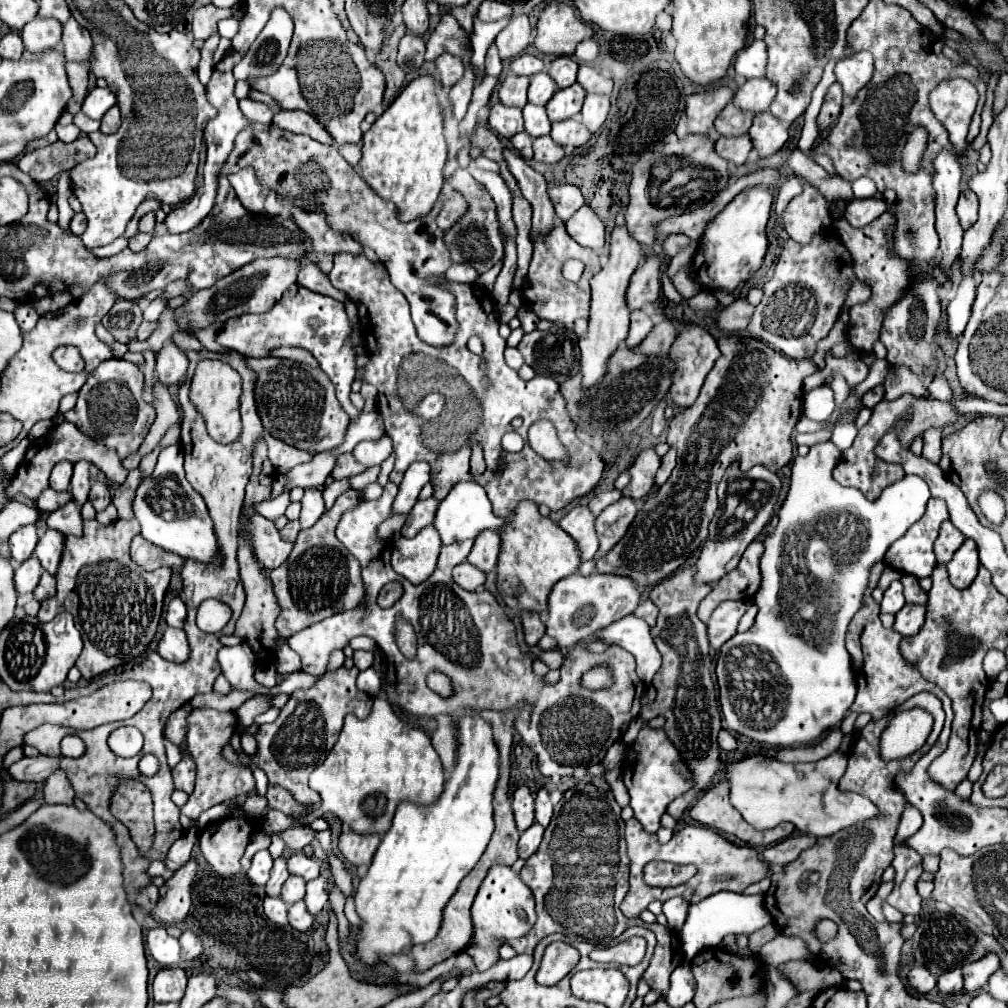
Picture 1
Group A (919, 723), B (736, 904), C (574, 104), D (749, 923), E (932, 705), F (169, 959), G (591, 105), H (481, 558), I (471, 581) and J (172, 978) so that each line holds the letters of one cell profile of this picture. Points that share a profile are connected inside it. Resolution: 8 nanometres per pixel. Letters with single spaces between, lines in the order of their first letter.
A
B D
C
E
F
G
H
I
J

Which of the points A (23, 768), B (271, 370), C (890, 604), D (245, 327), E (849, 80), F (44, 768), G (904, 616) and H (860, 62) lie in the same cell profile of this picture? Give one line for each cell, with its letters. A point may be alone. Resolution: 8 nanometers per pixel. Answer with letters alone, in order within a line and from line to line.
A F
B
C
D
E H
G

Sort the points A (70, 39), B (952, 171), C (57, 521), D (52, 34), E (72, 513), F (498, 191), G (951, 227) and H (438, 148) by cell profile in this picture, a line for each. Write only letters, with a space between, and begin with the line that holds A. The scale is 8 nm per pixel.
A
B G
C E
D
F
H

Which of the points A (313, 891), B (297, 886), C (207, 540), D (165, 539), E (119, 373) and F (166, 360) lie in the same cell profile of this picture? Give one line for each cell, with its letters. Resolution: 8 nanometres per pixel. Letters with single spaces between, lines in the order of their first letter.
A
B
C D
E
F

